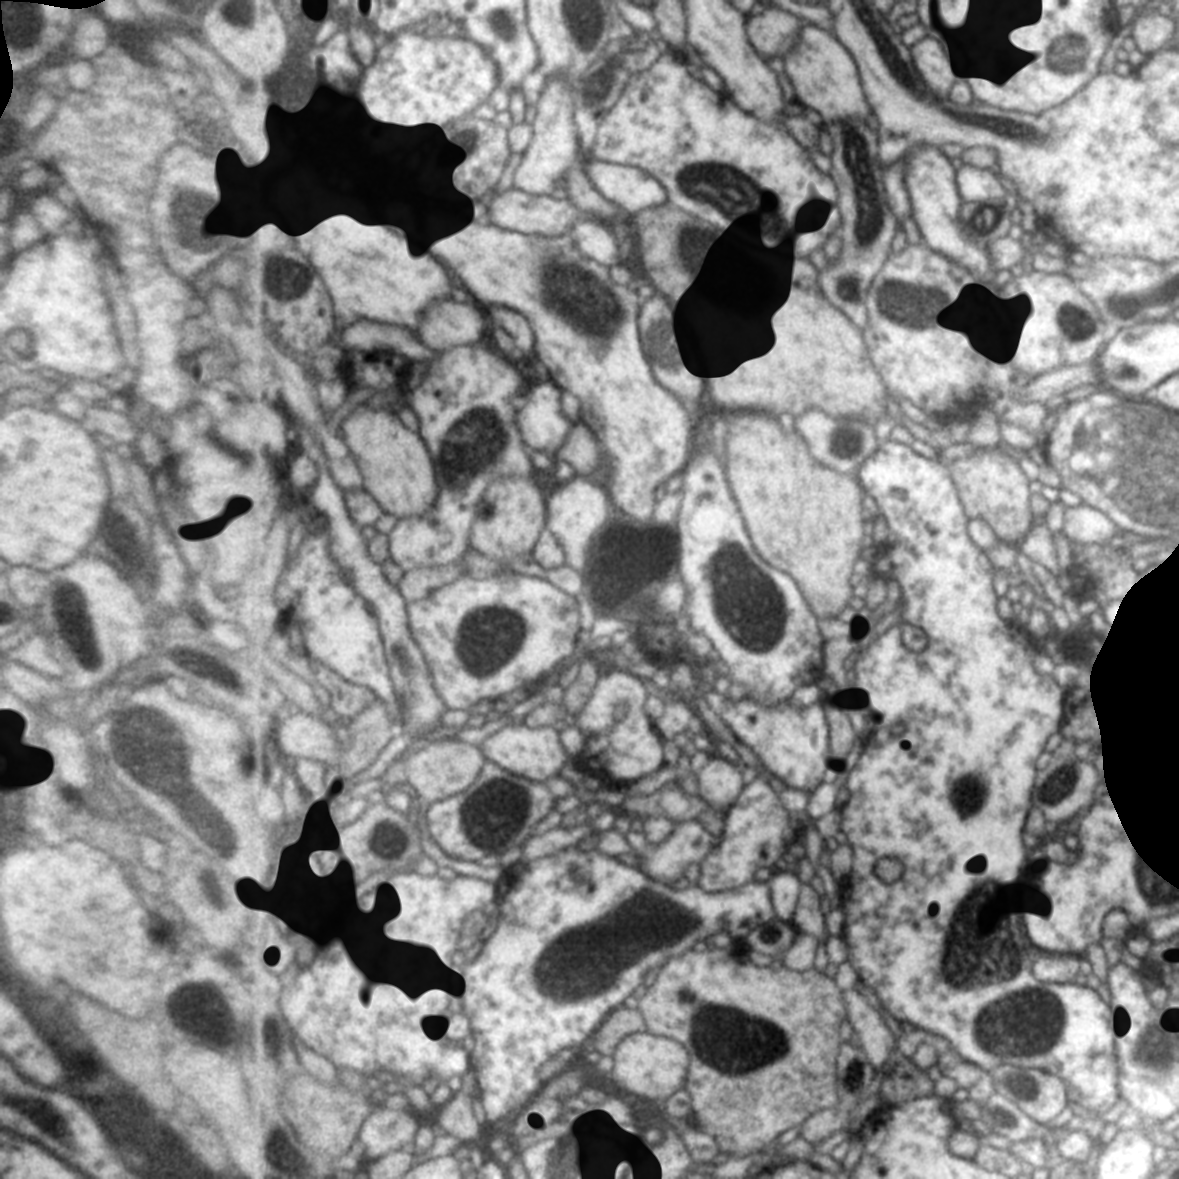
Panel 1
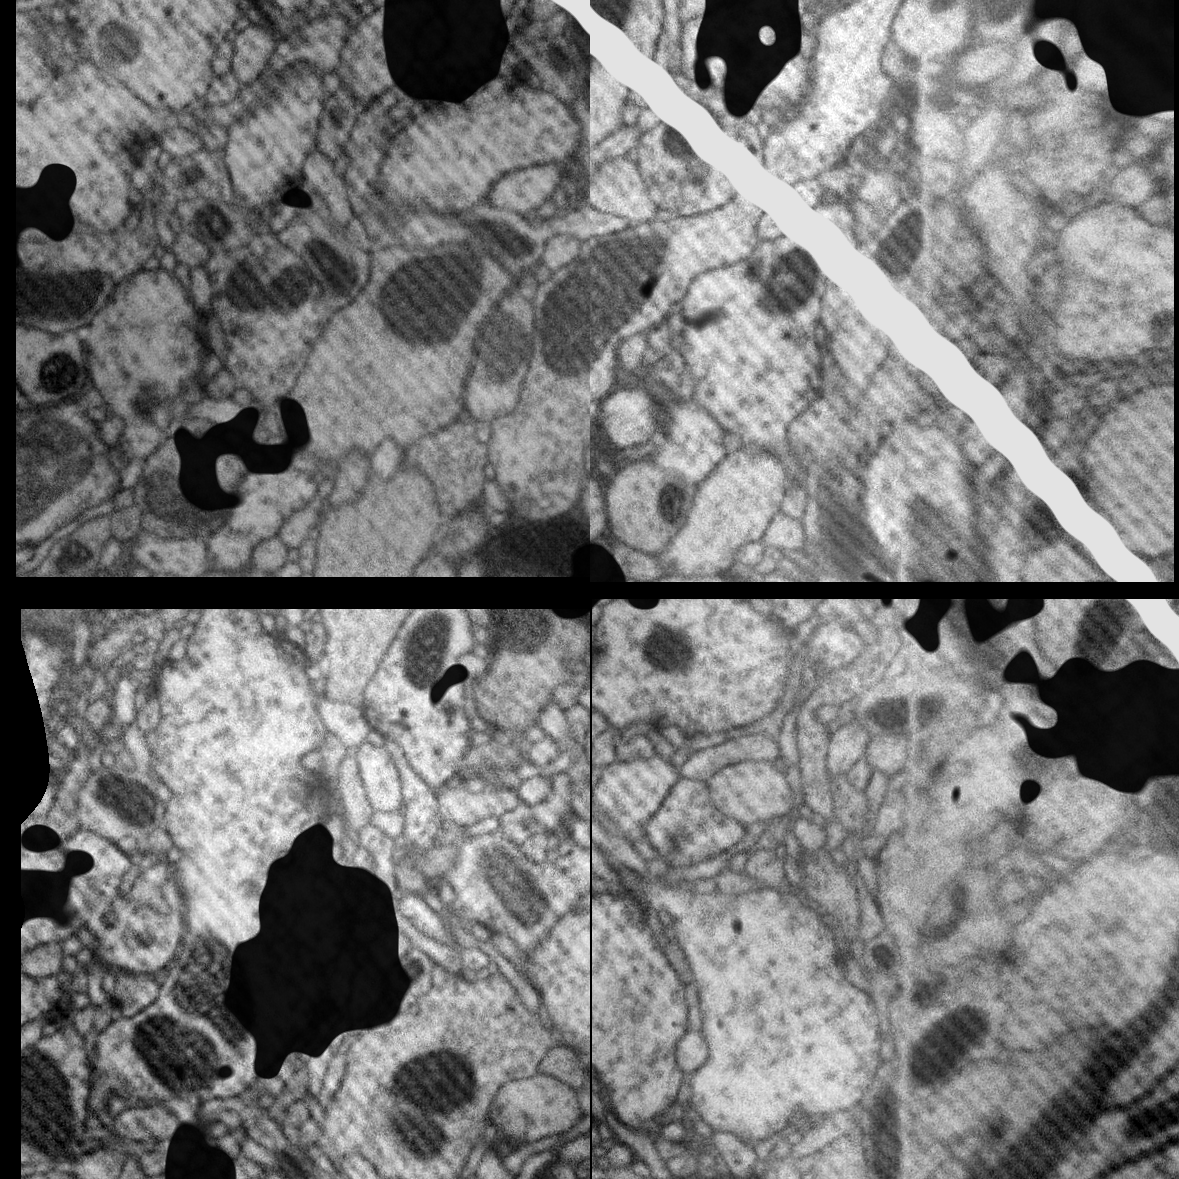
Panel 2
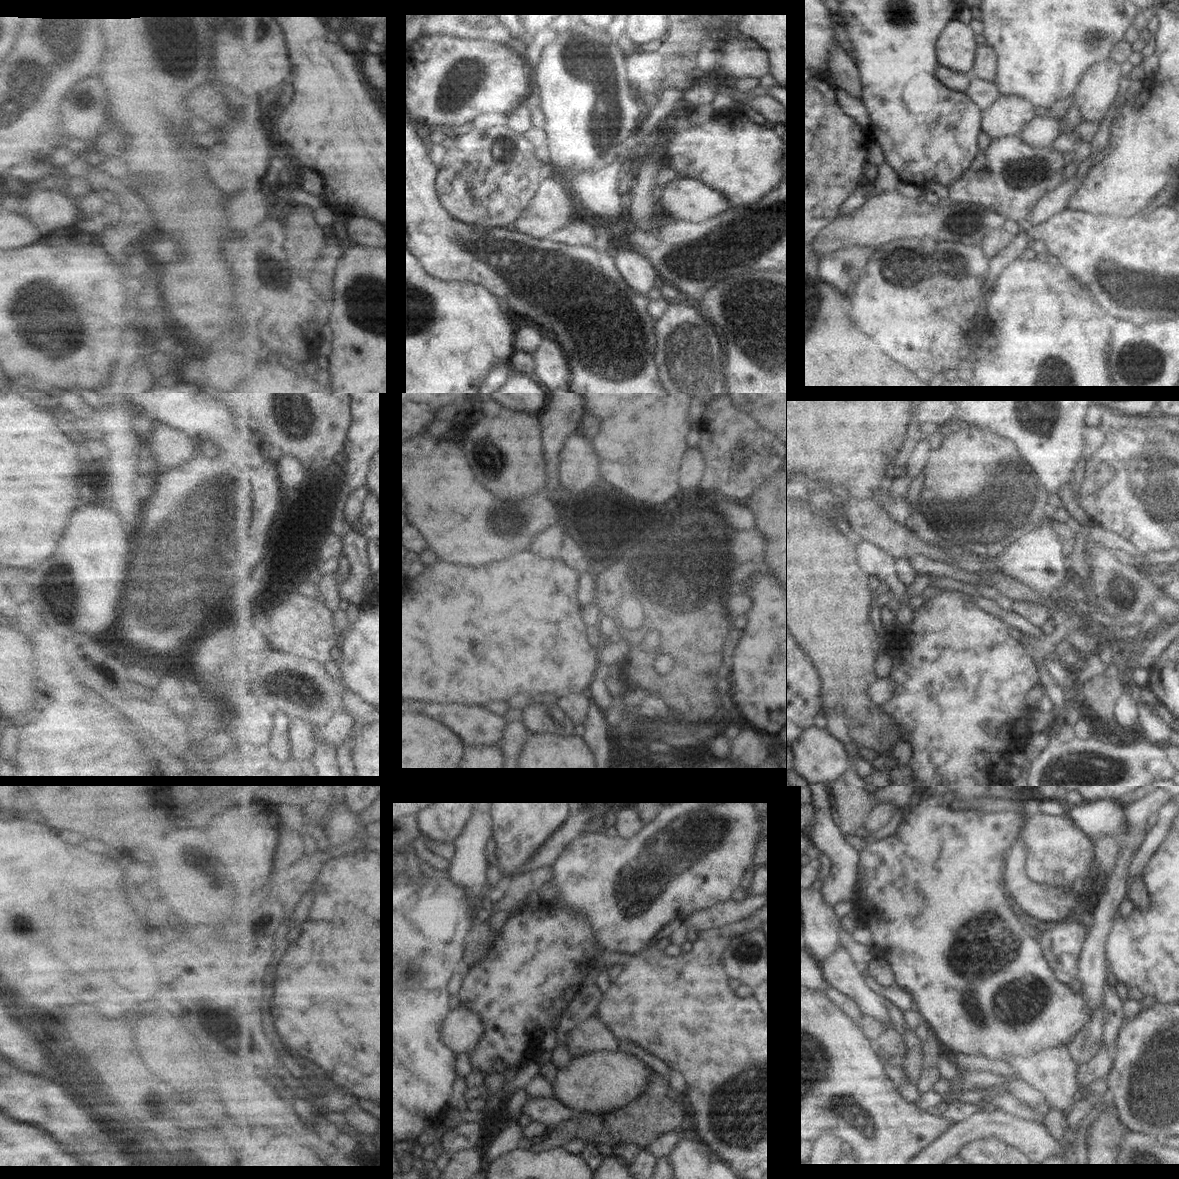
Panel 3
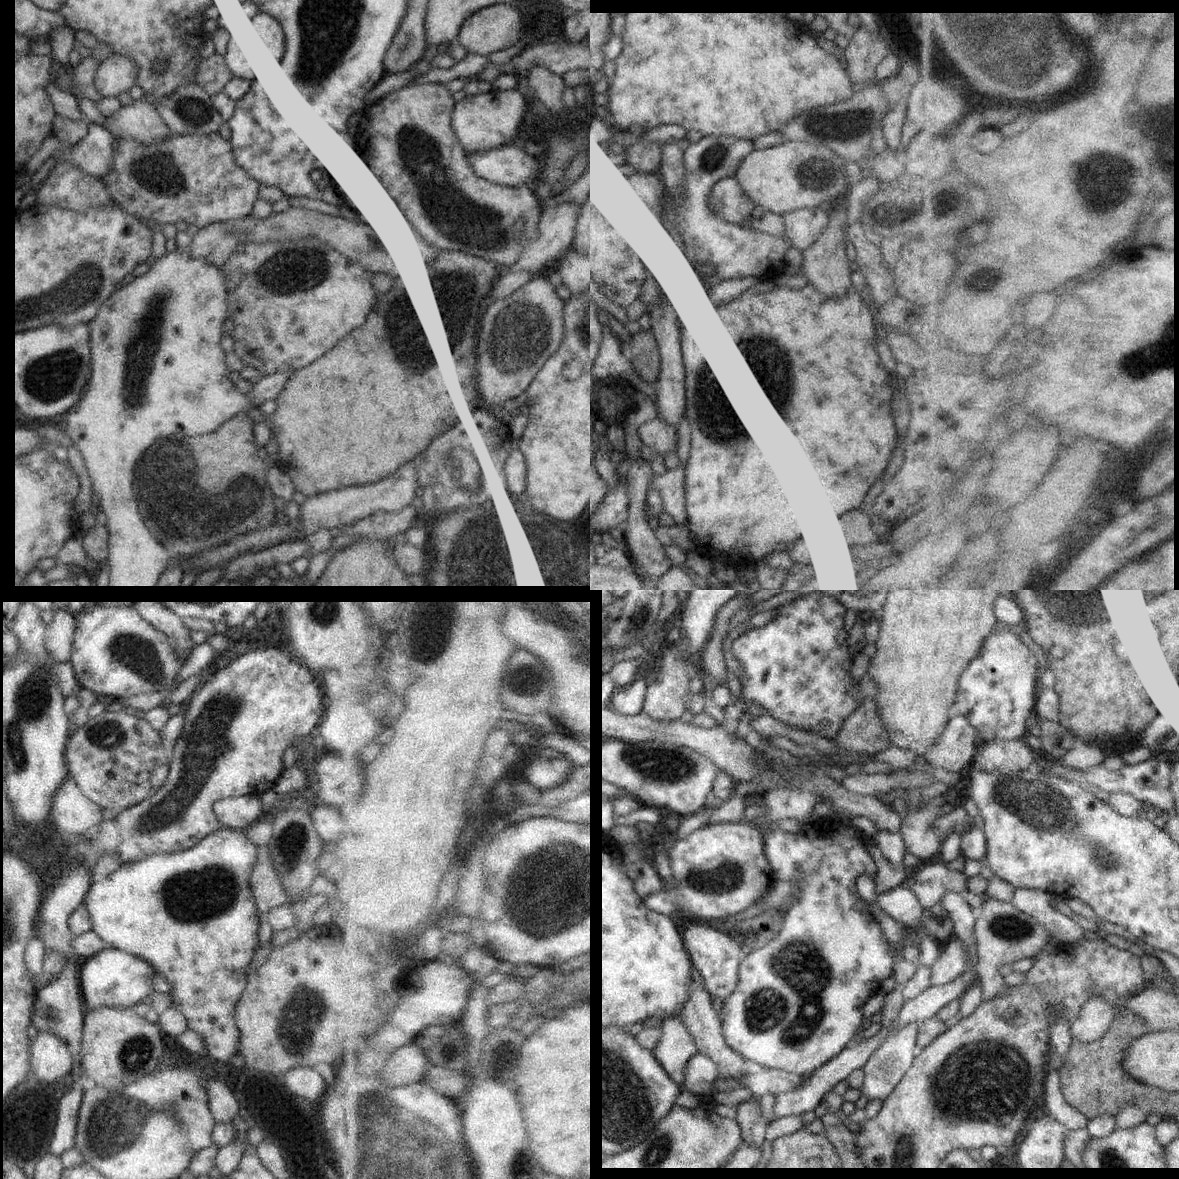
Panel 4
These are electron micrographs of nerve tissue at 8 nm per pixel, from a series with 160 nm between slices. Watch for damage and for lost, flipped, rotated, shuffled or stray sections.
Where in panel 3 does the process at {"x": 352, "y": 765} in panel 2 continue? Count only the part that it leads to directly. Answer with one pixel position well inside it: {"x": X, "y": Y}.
{"x": 853, "y": 803}

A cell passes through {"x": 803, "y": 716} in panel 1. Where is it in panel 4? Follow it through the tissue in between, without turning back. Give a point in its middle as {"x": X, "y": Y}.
{"x": 952, "y": 750}

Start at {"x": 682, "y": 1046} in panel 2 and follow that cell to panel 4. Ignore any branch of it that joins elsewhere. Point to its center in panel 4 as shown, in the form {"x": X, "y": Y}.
{"x": 660, "y": 437}

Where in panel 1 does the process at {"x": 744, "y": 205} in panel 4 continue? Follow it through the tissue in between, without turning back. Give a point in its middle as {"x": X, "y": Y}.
{"x": 500, "y": 810}

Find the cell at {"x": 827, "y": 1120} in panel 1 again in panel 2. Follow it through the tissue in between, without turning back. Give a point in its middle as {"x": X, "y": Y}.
{"x": 362, "y": 1174}

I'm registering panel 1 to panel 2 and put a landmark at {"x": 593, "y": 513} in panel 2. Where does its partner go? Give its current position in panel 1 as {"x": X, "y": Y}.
{"x": 562, "y": 504}

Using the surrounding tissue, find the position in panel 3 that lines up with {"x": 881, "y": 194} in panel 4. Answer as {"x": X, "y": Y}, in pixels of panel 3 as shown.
{"x": 291, "y": 768}

